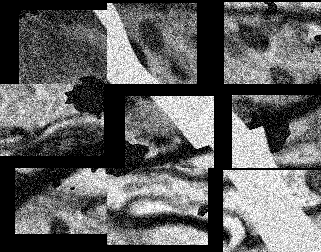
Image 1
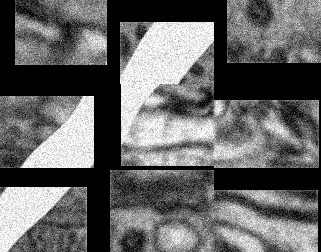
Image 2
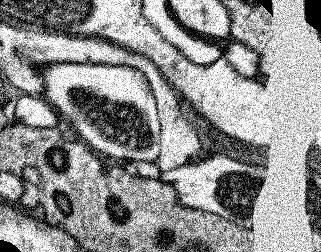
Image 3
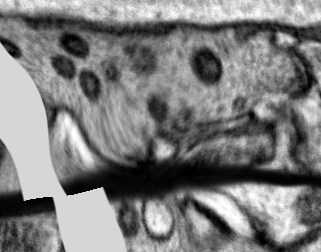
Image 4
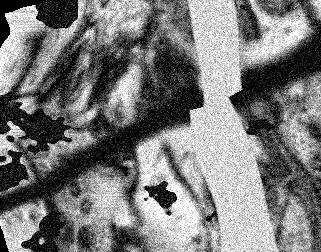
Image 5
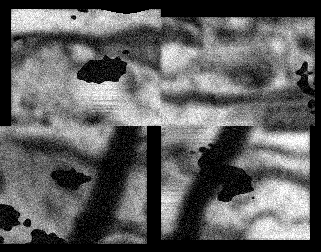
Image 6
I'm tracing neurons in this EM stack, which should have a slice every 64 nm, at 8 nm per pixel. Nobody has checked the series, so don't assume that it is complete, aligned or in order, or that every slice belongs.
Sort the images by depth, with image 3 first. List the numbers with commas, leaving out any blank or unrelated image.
3, 1, 6, 4, 2, 5

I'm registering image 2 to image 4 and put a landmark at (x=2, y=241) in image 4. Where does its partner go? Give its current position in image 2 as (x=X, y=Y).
(x=49, y=251)

